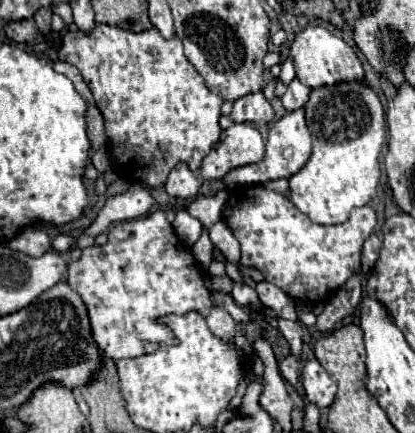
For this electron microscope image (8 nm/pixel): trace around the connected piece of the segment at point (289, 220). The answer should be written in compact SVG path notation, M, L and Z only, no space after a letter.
M263 186L233 190L223 210L223 222L241 244L241 264L257 268L267 282L279 286L293 300L317 306L333 296L353 274L361 274L361 250L377 224L375 210L359 206L347 222L335 226L313 224L285 196Z

